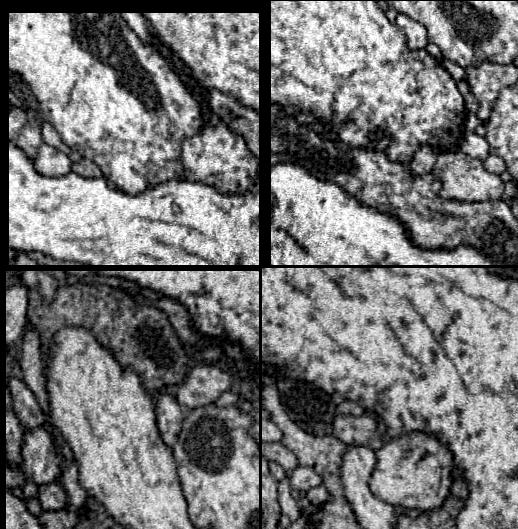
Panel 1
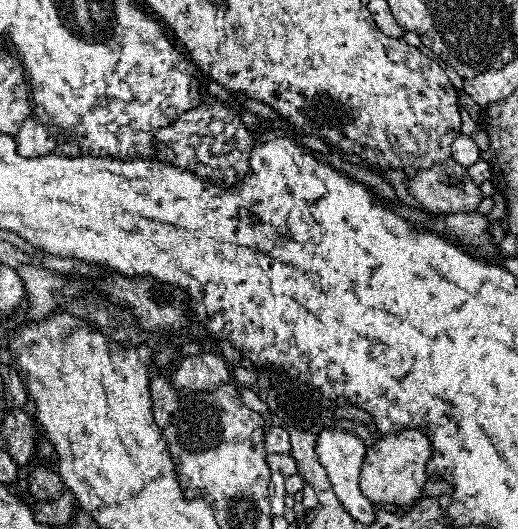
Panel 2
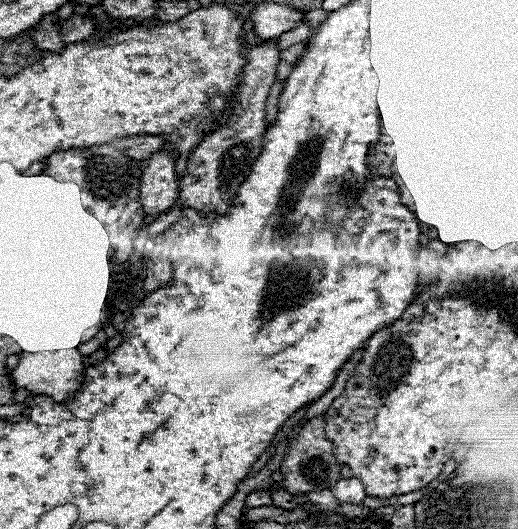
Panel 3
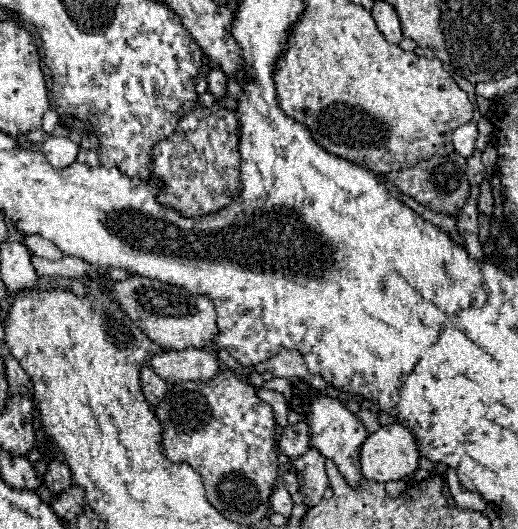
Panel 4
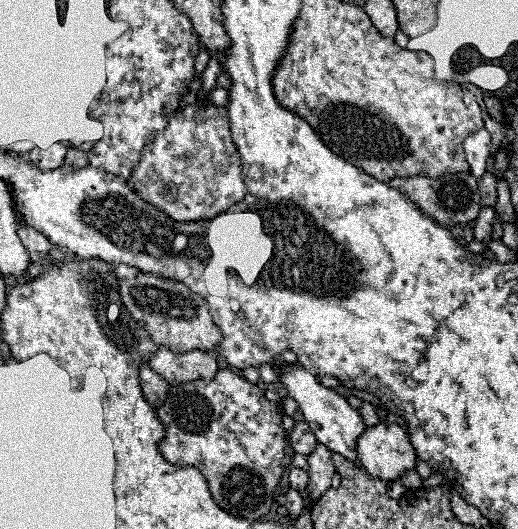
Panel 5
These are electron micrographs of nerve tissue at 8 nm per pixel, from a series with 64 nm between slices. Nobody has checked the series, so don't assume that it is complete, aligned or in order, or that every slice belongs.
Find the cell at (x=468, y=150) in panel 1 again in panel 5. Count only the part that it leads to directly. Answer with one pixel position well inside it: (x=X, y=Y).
(x=477, y=148)

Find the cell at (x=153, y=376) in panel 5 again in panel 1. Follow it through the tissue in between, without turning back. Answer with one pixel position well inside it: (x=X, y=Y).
(x=170, y=415)

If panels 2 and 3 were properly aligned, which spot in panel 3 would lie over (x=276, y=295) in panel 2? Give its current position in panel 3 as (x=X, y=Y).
(x=230, y=278)

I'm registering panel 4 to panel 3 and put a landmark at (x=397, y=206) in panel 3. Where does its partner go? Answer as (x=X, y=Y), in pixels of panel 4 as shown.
(x=185, y=133)

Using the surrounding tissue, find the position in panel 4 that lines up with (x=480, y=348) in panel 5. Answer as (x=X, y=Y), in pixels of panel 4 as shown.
(x=473, y=362)

